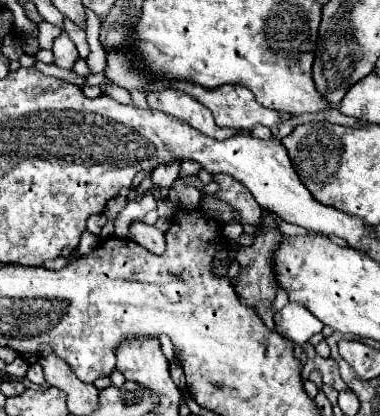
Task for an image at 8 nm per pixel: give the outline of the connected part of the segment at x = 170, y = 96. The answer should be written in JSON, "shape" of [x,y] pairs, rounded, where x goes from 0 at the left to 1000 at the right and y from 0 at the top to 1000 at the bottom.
{"shape":[[[439,216],[439,221],[418,221],[418,226],[387,226],[387,245],[403,264],[424,264],[455,284],[466,284],[482,298],[497,298],[503,308],[513,308],[518,317],[566,332],[566,337],[597,337],[618,322],[629,322],[629,313],[592,313],[576,308],[561,284],[555,269],[524,250],[513,236],[492,231],[487,221],[471,216]]]}

